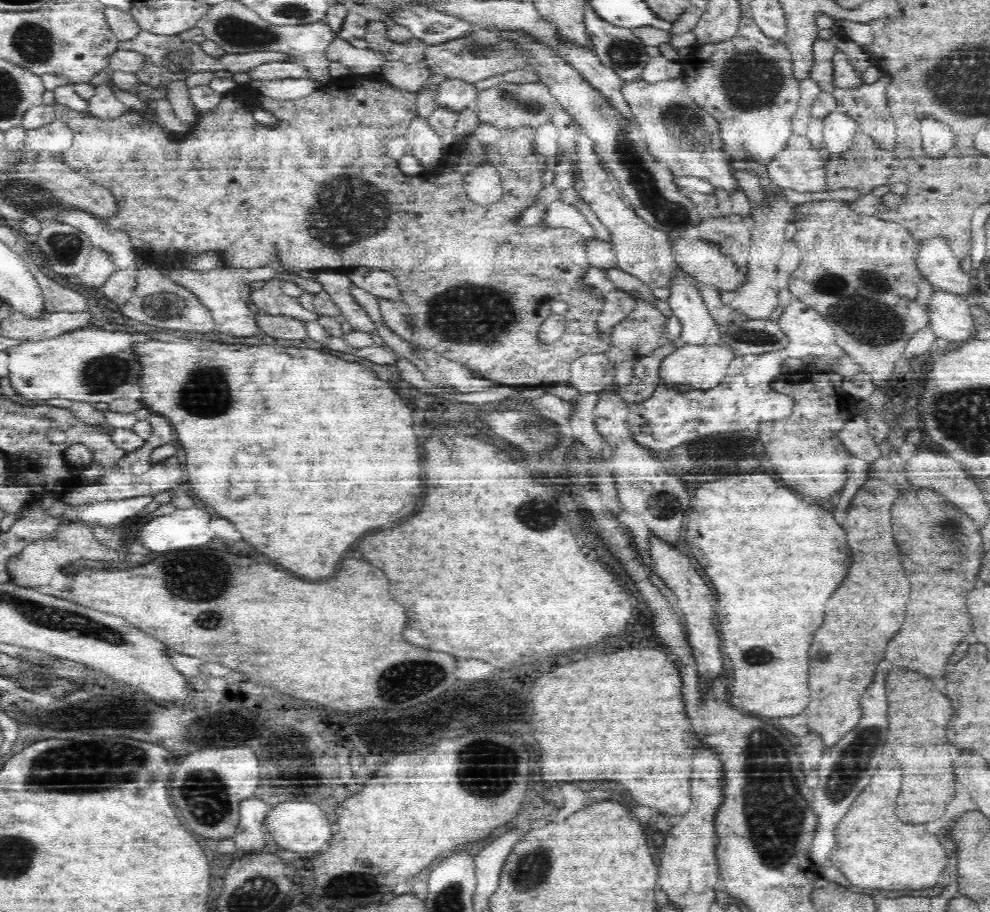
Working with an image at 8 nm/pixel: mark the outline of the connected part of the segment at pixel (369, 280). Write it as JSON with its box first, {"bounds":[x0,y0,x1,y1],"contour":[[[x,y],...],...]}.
{"bounds":[348,267,401,300],"contour":[[[360,267],[358,270],[349,271],[348,275],[356,287],[363,288],[384,300],[401,300],[396,279],[386,271]]]}

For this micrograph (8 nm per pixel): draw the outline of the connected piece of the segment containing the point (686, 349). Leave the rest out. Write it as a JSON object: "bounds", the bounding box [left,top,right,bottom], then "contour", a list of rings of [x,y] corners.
{"bounds":[659,340,736,388],"contour":[[[725,340],[718,344],[683,343],[674,352],[665,356],[659,364],[659,376],[667,384],[688,384],[688,388],[712,388],[727,375],[730,363],[736,358],[735,348]]]}

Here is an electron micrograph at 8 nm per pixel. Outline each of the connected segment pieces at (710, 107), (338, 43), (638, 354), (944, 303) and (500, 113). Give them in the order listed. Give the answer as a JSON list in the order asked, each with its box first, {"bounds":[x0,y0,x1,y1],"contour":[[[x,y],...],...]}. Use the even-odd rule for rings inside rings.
[{"bounds":[682,13,800,165],"contour":[[[744,13],[741,18],[739,31],[736,36],[722,41],[720,44],[709,45],[695,45],[690,51],[688,51],[688,60],[682,64],[683,79],[688,85],[688,96],[694,100],[698,107],[704,109],[708,114],[712,115],[712,118],[716,120],[720,127],[720,146],[724,151],[724,155],[729,156],[730,160],[742,160],[745,157],[752,157],[760,164],[767,165],[770,160],[774,158],[775,154],[783,151],[788,144],[788,141],[793,135],[792,132],[792,117],[796,114],[796,108],[798,108],[798,100],[800,100],[799,80],[794,76],[792,53],[783,41],[783,39],[776,38],[774,36],[768,36],[760,30],[760,27],[754,22],[754,19],[748,14]]]},{"bounds":[324,37,385,75],"contour":[[[335,37],[335,39],[326,46],[324,57],[328,64],[330,62],[340,62],[347,66],[353,75],[373,75],[377,74],[380,68],[385,64],[384,55],[374,52],[368,48],[359,49],[345,41]]]},{"bounds":[606,299,669,361],"contour":[[[634,299],[638,308],[614,327],[615,348],[611,354],[606,354],[611,361],[636,361],[669,341],[669,319],[642,299]]]},{"bounds":[927,288,974,345],"contour":[[[945,288],[935,289],[927,306],[929,324],[935,335],[946,339],[950,345],[968,338],[974,329],[970,307],[961,294]]]},{"bounds":[474,82,559,128],"contour":[[[500,82],[492,88],[481,90],[474,102],[481,122],[496,125],[498,128],[539,127],[550,123],[559,107],[559,102],[552,96],[549,86],[542,82]]]}]

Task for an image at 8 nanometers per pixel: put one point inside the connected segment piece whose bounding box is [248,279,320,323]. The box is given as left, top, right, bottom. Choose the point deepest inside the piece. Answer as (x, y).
(271, 299)

